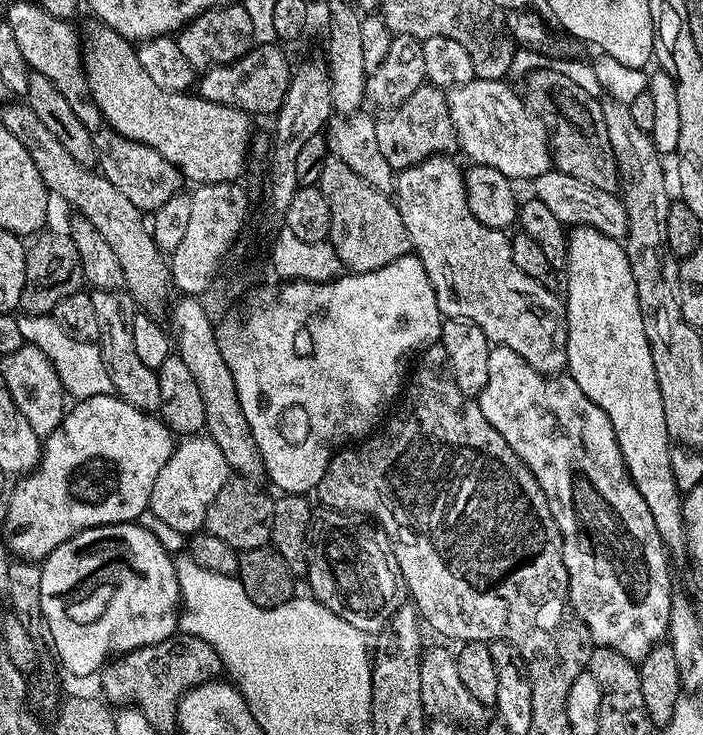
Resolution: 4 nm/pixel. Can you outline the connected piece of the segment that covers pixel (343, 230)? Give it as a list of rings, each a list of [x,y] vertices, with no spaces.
[[[329,155],[319,169],[318,187],[328,203],[327,243],[332,245],[337,261],[349,273],[369,272],[411,253],[396,201],[389,193],[374,190],[358,174],[351,172],[337,156]]]

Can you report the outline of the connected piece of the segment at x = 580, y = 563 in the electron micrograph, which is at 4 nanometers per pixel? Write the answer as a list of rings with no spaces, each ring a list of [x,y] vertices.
[[[497,344],[488,349],[486,382],[484,388],[478,393],[478,399],[480,399],[478,400],[478,407],[482,410],[486,422],[490,422],[490,426],[494,430],[498,430],[498,434],[502,434],[502,438],[506,438],[508,447],[512,448],[518,459],[532,471],[532,477],[538,482],[540,489],[544,491],[544,497],[550,506],[550,514],[560,531],[564,554],[564,572],[568,581],[568,598],[573,612],[587,626],[591,643],[614,650],[618,654],[625,656],[627,660],[641,661],[655,644],[663,641],[668,635],[668,619],[670,618],[674,588],[672,588],[671,578],[668,577],[667,558],[669,559],[669,557],[666,555],[666,549],[660,542],[660,535],[654,526],[650,508],[646,506],[642,494],[638,494],[634,482],[628,476],[624,459],[618,450],[616,435],[610,426],[610,418],[606,418],[603,410],[594,402],[590,402],[590,398],[586,398],[586,394],[582,394],[578,382],[574,382],[571,376],[552,374],[546,377],[543,372],[535,372],[523,358],[518,354],[514,354],[514,350],[510,350],[504,344]]]

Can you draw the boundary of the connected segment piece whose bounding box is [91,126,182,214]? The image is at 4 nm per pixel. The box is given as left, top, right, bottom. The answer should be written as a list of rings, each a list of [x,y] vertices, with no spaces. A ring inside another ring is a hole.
[[[107,126],[93,129],[91,138],[94,160],[100,163],[99,171],[119,192],[126,194],[126,198],[130,198],[130,202],[134,202],[136,208],[151,214],[158,206],[162,206],[162,202],[166,202],[181,191],[180,171],[170,162],[166,162],[166,158],[162,158],[162,154],[158,154],[154,149],[127,140]]]

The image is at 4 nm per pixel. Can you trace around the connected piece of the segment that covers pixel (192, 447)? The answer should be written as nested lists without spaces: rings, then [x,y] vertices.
[[[192,434],[175,445],[168,455],[168,459],[157,467],[155,476],[152,477],[152,488],[148,491],[147,511],[152,511],[162,523],[176,532],[188,532],[192,534],[201,527],[204,512],[208,504],[216,496],[217,490],[223,488],[226,483],[226,465],[224,455],[218,450],[218,446],[207,435]]]

